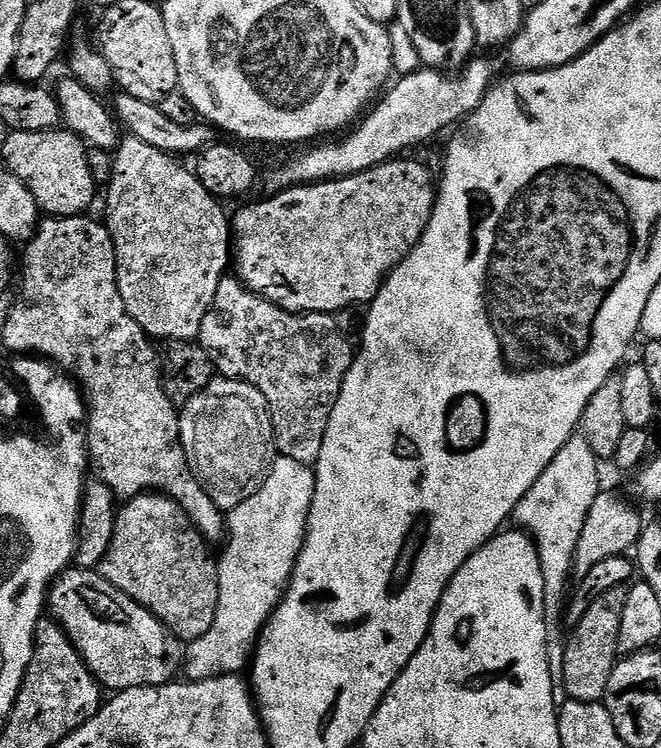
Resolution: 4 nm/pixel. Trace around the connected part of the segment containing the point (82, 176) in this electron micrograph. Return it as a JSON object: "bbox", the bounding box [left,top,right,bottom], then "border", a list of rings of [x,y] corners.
{"bbox":[3,132,98,217],"border":[[[18,132],[9,135],[3,151],[20,156],[24,152],[25,168],[19,170],[20,180],[27,185],[32,196],[36,199],[36,205],[41,213],[49,217],[78,216],[89,211],[92,204],[92,195],[98,191],[98,185],[92,180],[89,170],[89,159],[82,152],[59,152],[56,148],[47,148],[40,144],[41,133]]]}

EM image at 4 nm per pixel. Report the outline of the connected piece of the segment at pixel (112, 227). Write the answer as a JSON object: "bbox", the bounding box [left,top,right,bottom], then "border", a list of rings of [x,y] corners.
{"bbox":[106,134,230,342],"border":[[[128,134],[119,141],[119,147],[114,152],[112,161],[112,180],[106,185],[108,191],[108,220],[106,227],[112,235],[114,250],[116,251],[116,281],[118,282],[118,292],[125,303],[125,309],[132,319],[133,325],[144,332],[149,332],[152,336],[157,336],[163,342],[171,341],[195,341],[200,335],[200,324],[204,321],[204,316],[210,311],[212,299],[216,296],[216,291],[220,285],[220,280],[226,274],[223,260],[230,256],[230,248],[224,245],[224,235],[228,232],[228,220],[224,217],[224,212],[216,208],[212,212],[214,197],[212,193],[202,186],[202,182],[196,176],[195,171],[183,168],[180,164],[175,164],[173,157],[165,152],[163,148],[155,148],[146,142],[142,142],[137,136]]]}

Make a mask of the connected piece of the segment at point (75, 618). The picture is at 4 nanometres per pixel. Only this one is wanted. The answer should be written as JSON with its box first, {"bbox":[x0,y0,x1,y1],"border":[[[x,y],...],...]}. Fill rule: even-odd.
{"bbox":[46,566,185,693],"border":[[[72,566],[61,572],[48,590],[46,608],[50,616],[64,629],[69,642],[77,649],[101,689],[108,691],[109,688],[109,693],[125,692],[131,688],[158,688],[169,683],[175,677],[172,676],[175,672],[177,675],[181,671],[185,645],[165,628],[158,617],[150,614],[126,594],[117,592],[114,586],[110,586],[110,582],[106,582],[99,571]]]}

